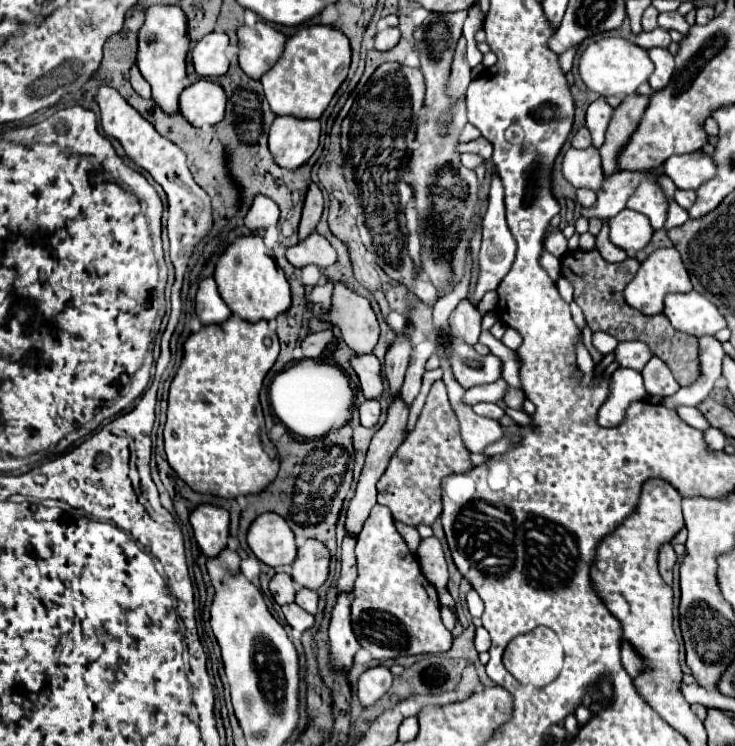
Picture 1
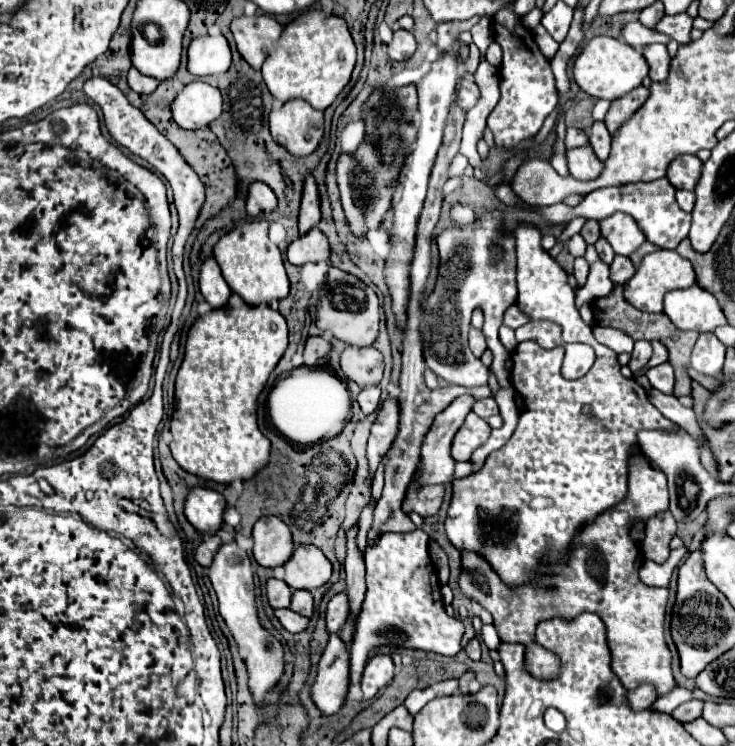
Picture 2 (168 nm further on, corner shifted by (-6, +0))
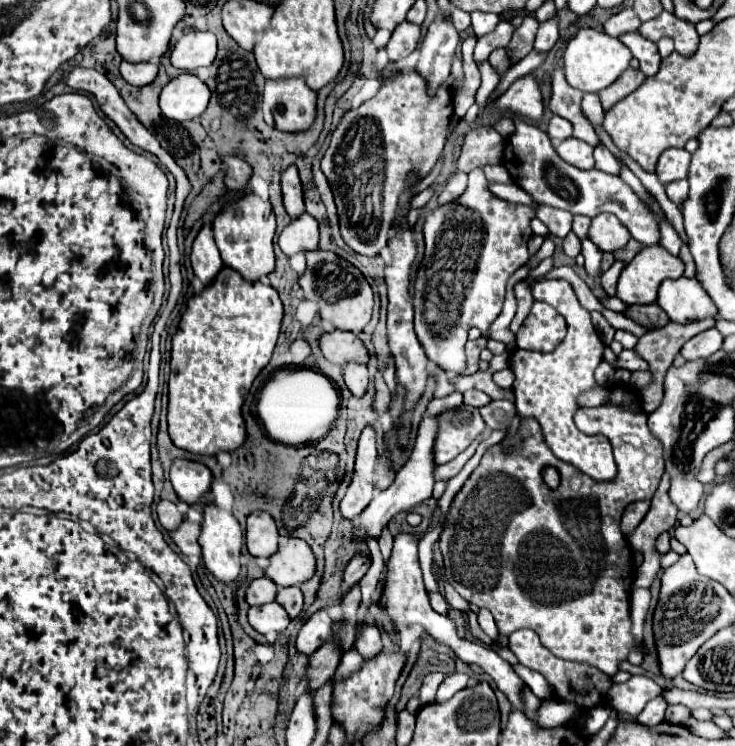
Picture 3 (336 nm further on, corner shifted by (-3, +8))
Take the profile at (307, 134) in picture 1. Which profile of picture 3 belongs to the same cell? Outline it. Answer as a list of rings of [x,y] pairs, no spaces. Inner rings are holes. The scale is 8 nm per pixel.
[[[303,78],[265,80],[263,92],[263,112],[267,112],[265,120],[269,122],[269,114],[273,114],[273,122],[279,130],[285,132],[307,130],[315,120],[315,100],[317,94],[311,88],[307,88]]]

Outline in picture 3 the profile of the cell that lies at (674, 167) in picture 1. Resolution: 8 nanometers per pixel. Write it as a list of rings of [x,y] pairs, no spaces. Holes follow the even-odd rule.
[[[669,148],[659,156],[657,178],[661,184],[669,184],[687,176],[691,154],[683,148]]]

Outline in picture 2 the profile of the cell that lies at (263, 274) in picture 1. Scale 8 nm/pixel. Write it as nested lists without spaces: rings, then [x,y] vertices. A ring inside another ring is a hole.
[[[266,220],[246,222],[236,226],[232,232],[224,234],[214,246],[214,260],[218,262],[230,290],[250,306],[272,306],[290,294],[290,282],[284,270],[284,260],[278,246],[272,244],[268,238]]]

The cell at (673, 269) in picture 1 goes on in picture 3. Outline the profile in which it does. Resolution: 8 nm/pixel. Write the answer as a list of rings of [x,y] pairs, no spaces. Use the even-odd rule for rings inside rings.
[[[651,246],[643,248],[621,272],[619,284],[617,284],[617,298],[625,304],[653,304],[657,300],[659,284],[667,278],[679,278],[683,276],[683,260],[679,256],[669,254],[663,246]]]

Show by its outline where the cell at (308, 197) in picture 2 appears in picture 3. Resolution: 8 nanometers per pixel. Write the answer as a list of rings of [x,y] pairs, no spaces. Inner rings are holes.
[[[289,166],[281,174],[281,192],[283,192],[283,206],[291,218],[297,218],[305,212],[303,206],[303,190],[299,172],[295,166]]]

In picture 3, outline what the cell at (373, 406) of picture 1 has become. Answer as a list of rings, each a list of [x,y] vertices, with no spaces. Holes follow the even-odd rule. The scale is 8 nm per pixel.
[[[347,364],[343,370],[343,380],[345,380],[345,386],[351,390],[351,394],[363,396],[369,382],[367,368],[361,364]]]

